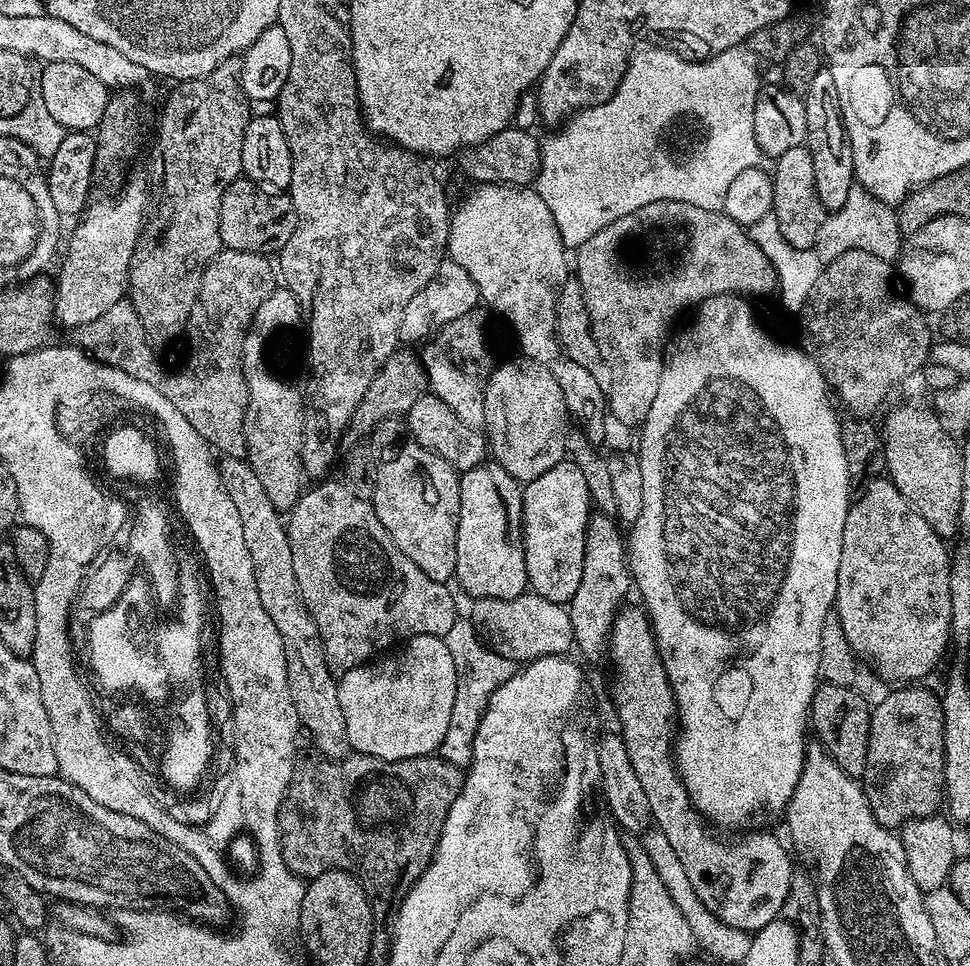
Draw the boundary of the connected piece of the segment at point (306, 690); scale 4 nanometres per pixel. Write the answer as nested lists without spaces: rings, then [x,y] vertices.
[[[224,458],[218,467],[226,494],[230,494],[230,502],[238,506],[238,518],[242,518],[242,535],[246,537],[246,550],[250,550],[250,562],[254,562],[258,598],[262,598],[262,606],[266,614],[270,614],[270,622],[278,626],[278,634],[284,636],[290,698],[300,719],[300,727],[312,735],[319,755],[329,760],[340,760],[349,755],[350,745],[342,702],[338,698],[338,680],[328,669],[318,626],[298,590],[298,578],[294,578],[294,554],[290,554],[285,517],[281,509],[266,498],[266,490],[262,490],[262,482],[258,482],[258,474],[254,474],[247,459]]]

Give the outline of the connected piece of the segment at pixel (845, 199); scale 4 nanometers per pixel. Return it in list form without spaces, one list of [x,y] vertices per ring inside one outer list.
[[[821,66],[818,70],[814,82],[810,82],[810,90],[802,94],[802,99],[806,110],[806,134],[808,135],[806,147],[810,150],[810,158],[814,161],[814,186],[818,186],[818,198],[822,198],[824,209],[836,214],[853,199],[852,184],[854,188],[856,171],[854,170],[854,150],[850,146],[850,138],[844,125],[844,115],[840,113],[838,86],[834,86],[834,74],[830,74],[826,66]]]

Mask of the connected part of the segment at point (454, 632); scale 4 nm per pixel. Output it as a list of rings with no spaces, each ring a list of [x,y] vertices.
[[[457,618],[447,634],[450,658],[454,658],[456,667],[456,697],[454,710],[450,714],[450,726],[442,738],[438,752],[449,760],[454,767],[464,770],[472,763],[472,743],[480,720],[488,709],[488,699],[493,696],[498,686],[502,686],[518,671],[517,665],[507,660],[477,636],[471,619]]]

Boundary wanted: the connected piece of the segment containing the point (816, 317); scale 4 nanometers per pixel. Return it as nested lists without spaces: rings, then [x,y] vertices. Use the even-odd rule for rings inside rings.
[[[848,248],[821,267],[818,282],[814,282],[814,290],[810,290],[810,298],[806,298],[804,310],[798,316],[800,328],[804,331],[803,347],[820,367],[824,383],[834,393],[835,399],[837,396],[856,418],[875,417],[888,391],[895,384],[902,383],[911,374],[912,368],[921,367],[920,358],[930,348],[925,313],[907,295],[899,296],[892,289],[892,276],[894,280],[894,268],[889,261],[864,249]],[[872,312],[876,320],[871,320]]]

